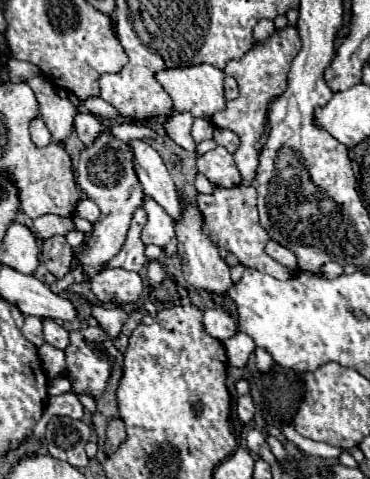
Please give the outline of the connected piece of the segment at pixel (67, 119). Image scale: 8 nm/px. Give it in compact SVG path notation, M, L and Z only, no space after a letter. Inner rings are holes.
M34 76L26 84L34 90L40 102L40 118L50 130L52 142L64 144L72 130L72 122L74 122L78 108L70 100L62 100L60 96L56 96L52 84L42 76Z

